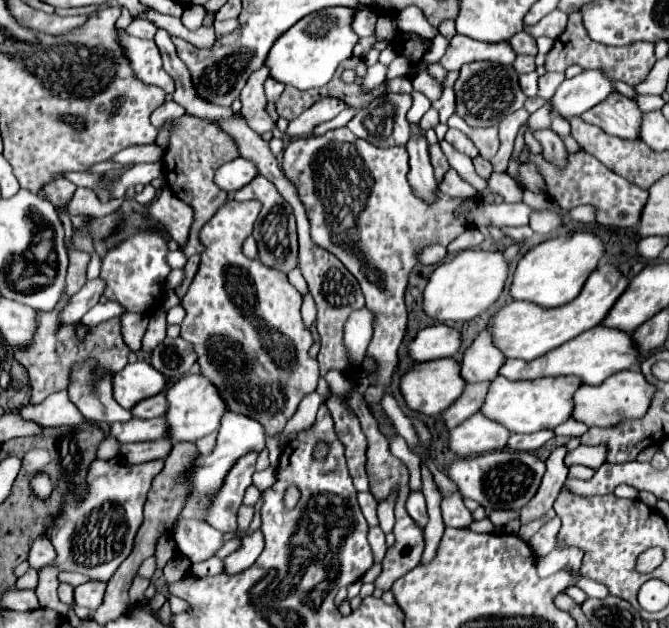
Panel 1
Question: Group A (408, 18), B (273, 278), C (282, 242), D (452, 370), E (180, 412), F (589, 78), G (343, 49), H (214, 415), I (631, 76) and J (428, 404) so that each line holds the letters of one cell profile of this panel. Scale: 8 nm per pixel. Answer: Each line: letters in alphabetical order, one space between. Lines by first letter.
A
B
C
D J
E H
F
G
I

